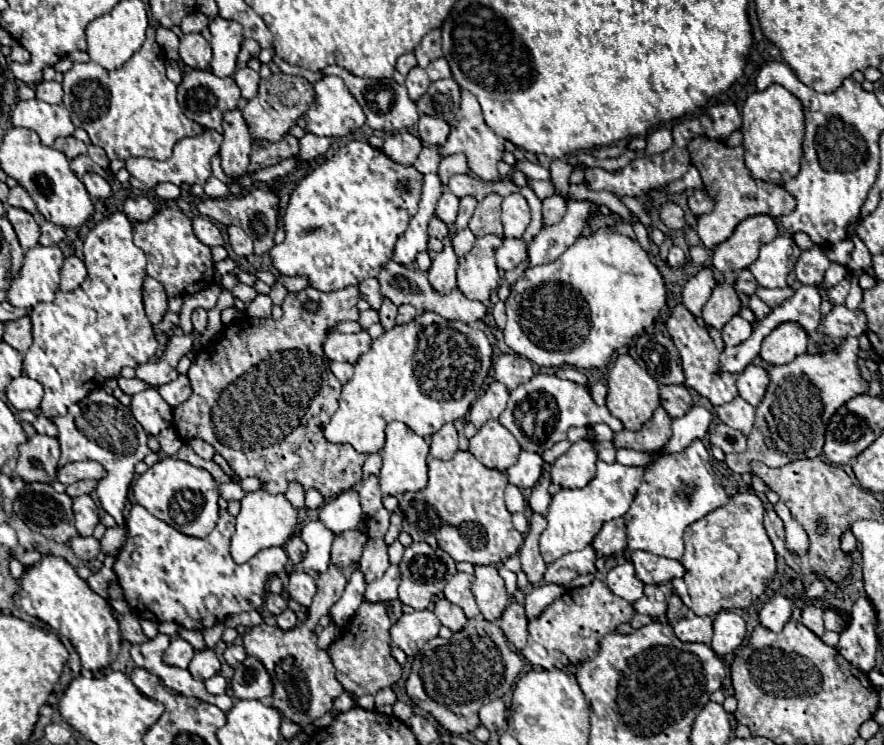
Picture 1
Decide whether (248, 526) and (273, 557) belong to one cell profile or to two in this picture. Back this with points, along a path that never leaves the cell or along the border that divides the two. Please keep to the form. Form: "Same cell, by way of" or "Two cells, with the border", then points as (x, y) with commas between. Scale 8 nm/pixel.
Two cells, with the border (235, 517), (235, 532), (231, 539), (231, 555), (234, 562), (245, 564), (262, 550), (283, 547)

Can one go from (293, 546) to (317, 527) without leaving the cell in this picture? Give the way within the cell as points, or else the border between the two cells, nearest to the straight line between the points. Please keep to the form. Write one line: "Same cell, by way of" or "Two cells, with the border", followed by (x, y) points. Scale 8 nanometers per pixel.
Two cells, with the border (291, 566), (299, 564), (306, 557), (307, 554), (307, 546), (304, 544), (302, 538), (300, 538), (298, 532)

